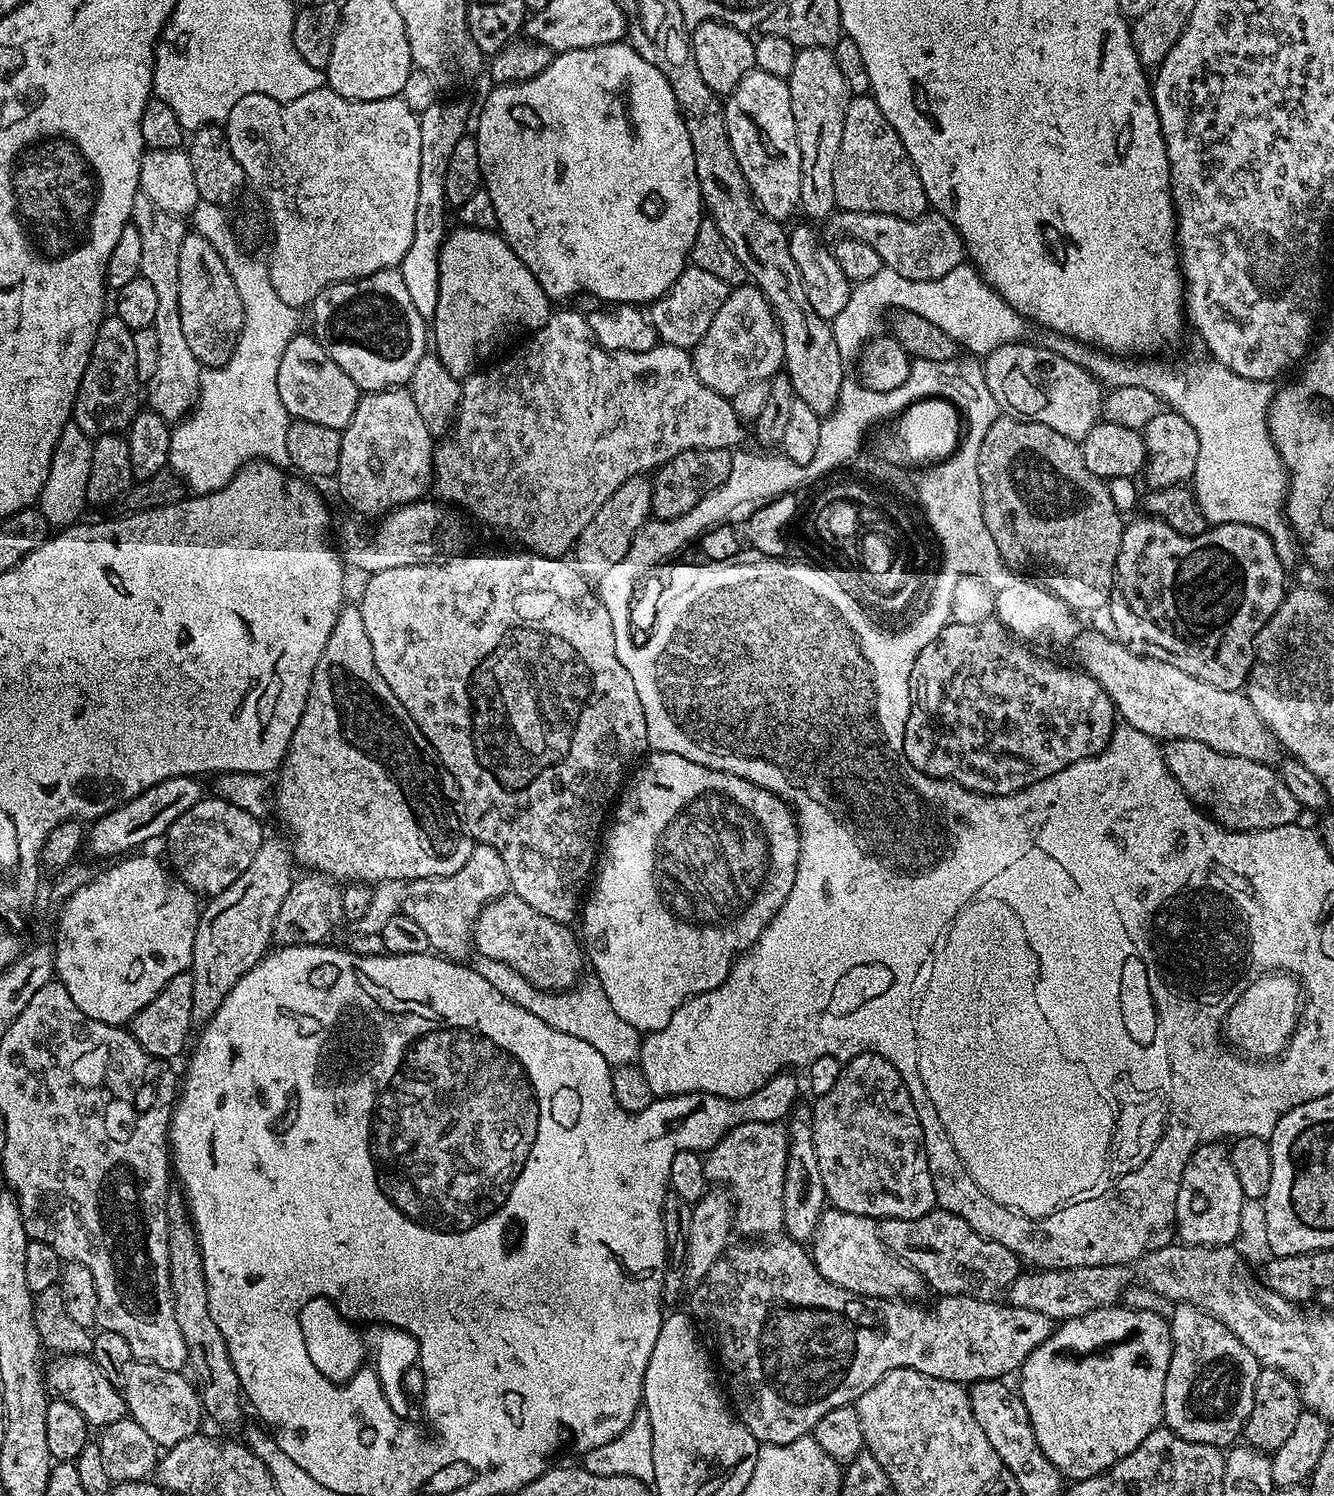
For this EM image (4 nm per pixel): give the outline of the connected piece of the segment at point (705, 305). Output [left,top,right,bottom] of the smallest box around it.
[649,265,731,350]

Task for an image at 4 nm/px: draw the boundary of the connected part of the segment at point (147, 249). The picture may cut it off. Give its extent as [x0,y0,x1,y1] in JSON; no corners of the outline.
[131,194,202,422]

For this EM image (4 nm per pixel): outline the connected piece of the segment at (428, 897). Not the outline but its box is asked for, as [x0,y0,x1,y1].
[403,844,510,962]

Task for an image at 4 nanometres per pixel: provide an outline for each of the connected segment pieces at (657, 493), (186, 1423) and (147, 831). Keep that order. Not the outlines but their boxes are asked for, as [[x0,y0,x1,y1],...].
[[652,448,733,520],[122,1363,202,1450],[86,776,206,858]]

